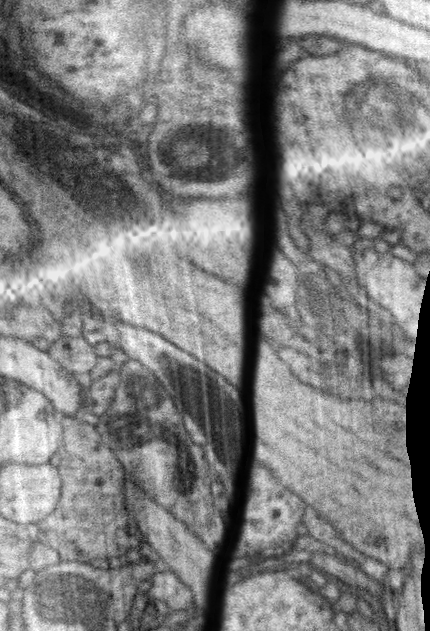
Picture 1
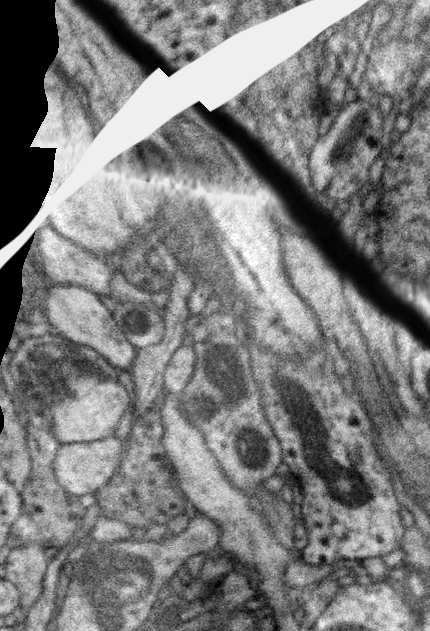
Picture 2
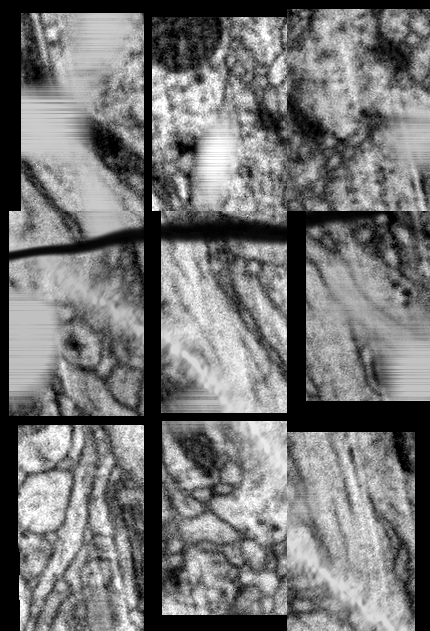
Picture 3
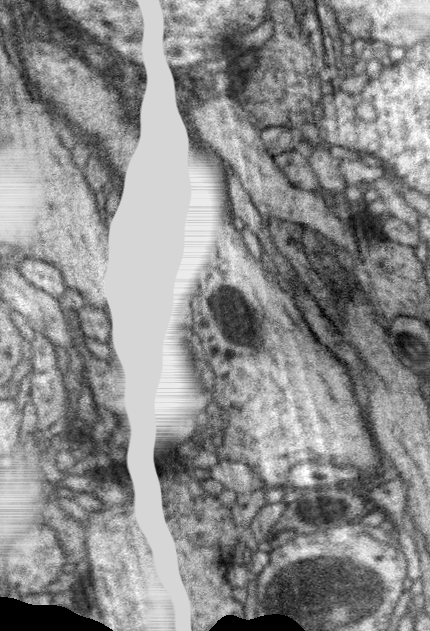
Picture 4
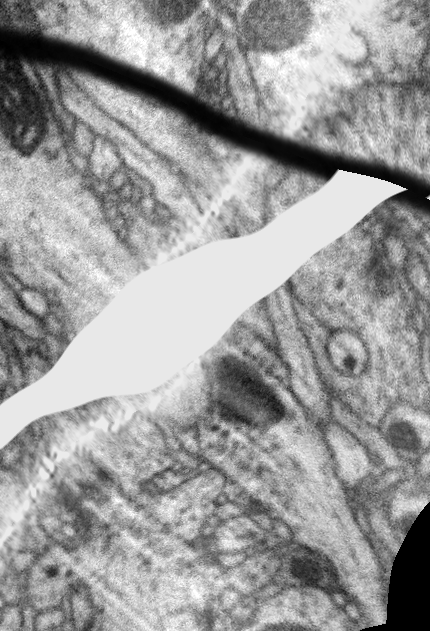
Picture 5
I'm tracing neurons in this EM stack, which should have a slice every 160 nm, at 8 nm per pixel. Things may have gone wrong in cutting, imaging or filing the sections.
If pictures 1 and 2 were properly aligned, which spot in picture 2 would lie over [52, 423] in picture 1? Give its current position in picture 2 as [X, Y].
[122, 397]

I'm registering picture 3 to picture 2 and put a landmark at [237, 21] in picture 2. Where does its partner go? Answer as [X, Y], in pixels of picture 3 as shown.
[214, 87]

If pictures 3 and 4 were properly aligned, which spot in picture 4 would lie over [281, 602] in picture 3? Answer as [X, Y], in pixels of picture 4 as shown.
[269, 542]

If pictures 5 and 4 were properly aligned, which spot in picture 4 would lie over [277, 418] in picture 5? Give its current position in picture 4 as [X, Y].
[290, 358]

